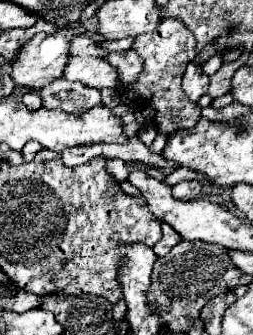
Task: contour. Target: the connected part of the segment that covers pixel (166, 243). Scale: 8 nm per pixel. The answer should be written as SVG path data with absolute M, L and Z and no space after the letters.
M168 223L162 225L162 233L164 233L162 239L154 245L154 253L156 253L158 257L164 257L164 255L174 247L174 245L178 245L178 243L182 241L182 237L180 237L180 235L178 235L178 233L168 225Z

